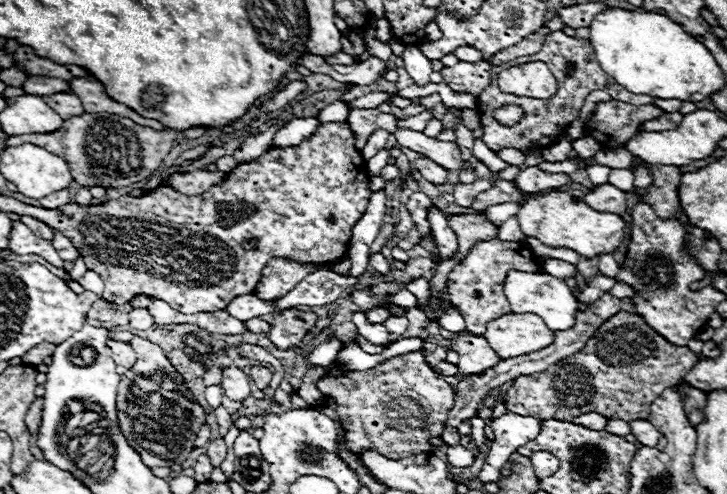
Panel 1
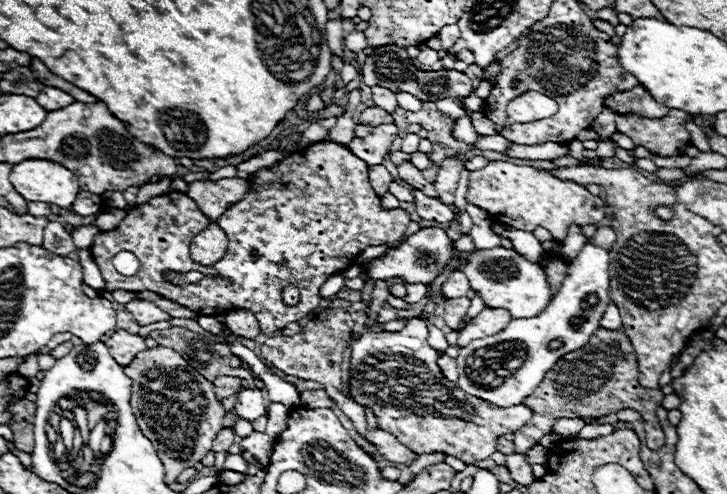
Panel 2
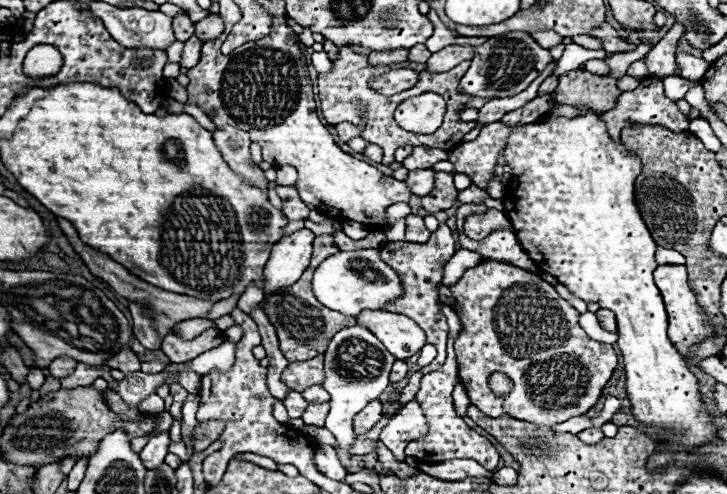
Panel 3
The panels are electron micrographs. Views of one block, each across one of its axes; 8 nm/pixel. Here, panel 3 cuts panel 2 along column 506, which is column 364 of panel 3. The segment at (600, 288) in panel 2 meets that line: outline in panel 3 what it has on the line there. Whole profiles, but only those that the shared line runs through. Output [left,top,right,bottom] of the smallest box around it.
[322,326,394,466]

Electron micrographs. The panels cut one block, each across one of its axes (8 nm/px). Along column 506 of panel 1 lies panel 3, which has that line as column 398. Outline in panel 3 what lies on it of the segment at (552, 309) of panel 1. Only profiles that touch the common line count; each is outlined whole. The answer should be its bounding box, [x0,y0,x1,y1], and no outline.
[312,248,404,316]

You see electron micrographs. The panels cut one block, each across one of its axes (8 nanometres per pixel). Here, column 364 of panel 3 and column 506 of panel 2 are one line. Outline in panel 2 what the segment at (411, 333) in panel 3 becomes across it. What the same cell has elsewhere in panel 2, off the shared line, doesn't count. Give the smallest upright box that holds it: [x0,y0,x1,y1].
[458,308,512,346]

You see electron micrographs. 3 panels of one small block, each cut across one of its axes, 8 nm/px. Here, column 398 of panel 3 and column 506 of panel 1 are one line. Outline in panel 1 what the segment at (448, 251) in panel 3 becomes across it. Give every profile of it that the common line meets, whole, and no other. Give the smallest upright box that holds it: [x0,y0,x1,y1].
[446,240,540,334]

